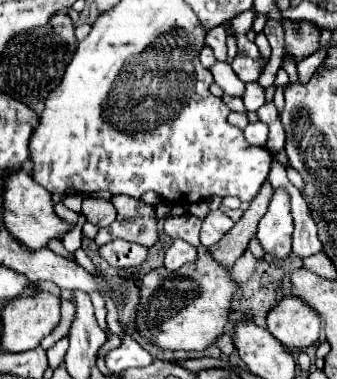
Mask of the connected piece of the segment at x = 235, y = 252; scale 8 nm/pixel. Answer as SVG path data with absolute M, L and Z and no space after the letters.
M266 180L262 190L260 190L260 194L252 200L250 208L242 214L242 218L234 224L234 228L218 244L208 248L210 256L220 266L228 266L230 268L244 254L248 242L256 234L256 226L258 226L260 218L266 214L266 206L268 206L270 198L272 198L272 186Z

